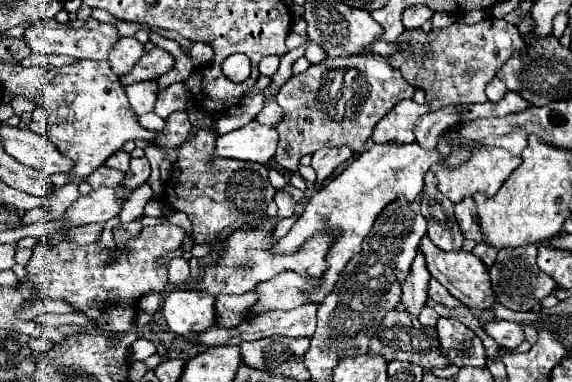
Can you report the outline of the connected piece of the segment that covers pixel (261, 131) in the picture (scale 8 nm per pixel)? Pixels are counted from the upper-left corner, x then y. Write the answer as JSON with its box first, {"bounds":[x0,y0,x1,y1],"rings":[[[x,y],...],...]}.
{"bounds":[215,119,277,163],"rings":[[[255,119],[227,135],[217,139],[215,153],[219,157],[233,157],[241,161],[267,163],[277,149],[277,129],[273,125],[261,125]]]}

